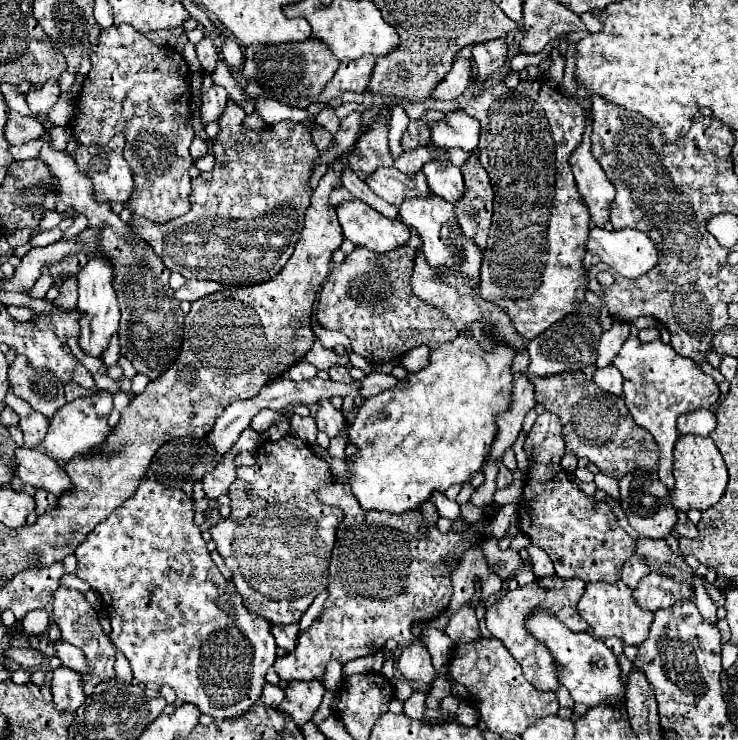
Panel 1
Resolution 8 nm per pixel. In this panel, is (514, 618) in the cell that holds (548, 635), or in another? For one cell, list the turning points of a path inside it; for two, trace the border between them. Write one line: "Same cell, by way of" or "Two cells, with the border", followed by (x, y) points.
Two cells, with the border (552, 655), (543, 644), (540, 644), (539, 640), (529, 635), (528, 629), (525, 627), (525, 621), (527, 621), (528, 616), (538, 608)

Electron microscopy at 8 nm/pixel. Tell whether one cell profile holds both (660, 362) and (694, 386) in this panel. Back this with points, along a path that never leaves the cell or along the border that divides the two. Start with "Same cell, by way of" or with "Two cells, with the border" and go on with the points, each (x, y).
Same cell, by way of (677, 376), (697, 383)

